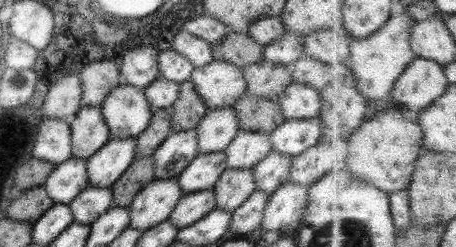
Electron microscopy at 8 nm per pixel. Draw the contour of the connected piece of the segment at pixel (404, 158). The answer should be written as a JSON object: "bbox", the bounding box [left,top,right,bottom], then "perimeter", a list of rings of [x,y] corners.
{"bbox":[347,107,426,194],"perimeter":[[[398,107],[384,110],[378,116],[368,118],[349,136],[347,170],[388,194],[408,189],[413,182],[417,160],[426,154],[422,139],[424,132],[415,114]]]}

